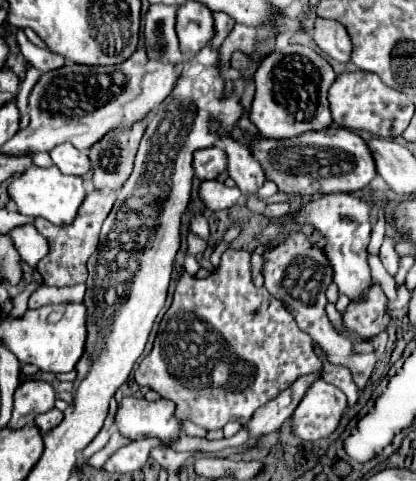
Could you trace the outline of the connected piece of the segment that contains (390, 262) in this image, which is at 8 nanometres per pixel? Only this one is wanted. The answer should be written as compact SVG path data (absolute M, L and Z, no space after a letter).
M384 240L378 256L380 256L386 272L388 272L390 276L394 276L394 274L398 272L398 262L400 262L400 256L396 254L396 248L394 248L394 240Z

